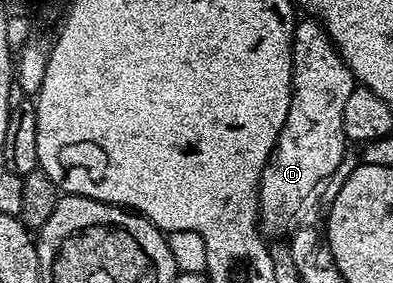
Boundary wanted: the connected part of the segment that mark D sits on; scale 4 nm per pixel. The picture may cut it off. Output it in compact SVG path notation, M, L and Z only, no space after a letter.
M311 16L301 17L292 37L290 112L286 112L286 124L282 124L276 147L260 177L258 225L265 237L281 237L278 235L291 227L293 216L305 207L316 188L329 179L343 160L346 139L342 112L346 112L346 100L350 100L350 92L357 85L356 75L342 60L323 25Z

